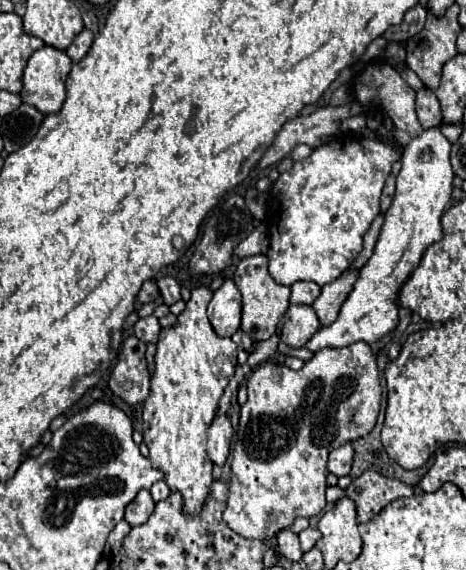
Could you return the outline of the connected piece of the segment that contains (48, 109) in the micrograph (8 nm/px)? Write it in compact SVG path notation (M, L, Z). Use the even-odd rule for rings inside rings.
M45 45L37 49L23 73L23 103L37 107L43 115L59 113L65 101L65 81L73 61L61 49Z

